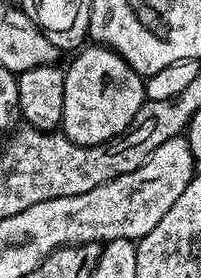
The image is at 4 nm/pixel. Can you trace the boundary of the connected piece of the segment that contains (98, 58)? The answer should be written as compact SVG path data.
M86 46L75 56L78 57L64 68L64 114L60 131L80 146L103 144L108 138L120 135L147 100L144 78L110 48Z

